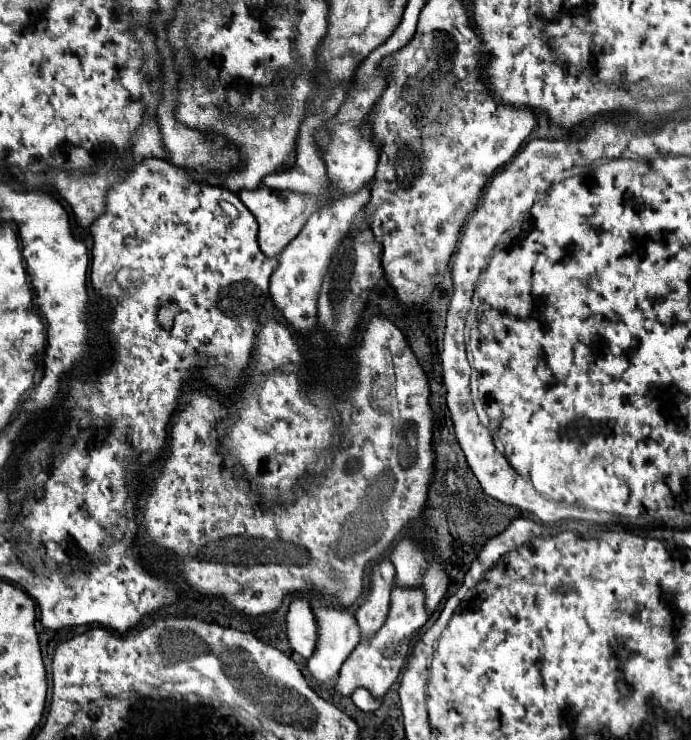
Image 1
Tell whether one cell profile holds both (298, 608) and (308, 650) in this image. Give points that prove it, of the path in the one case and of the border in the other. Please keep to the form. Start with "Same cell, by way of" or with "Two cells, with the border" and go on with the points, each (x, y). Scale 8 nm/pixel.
Same cell, by way of (302, 643)

